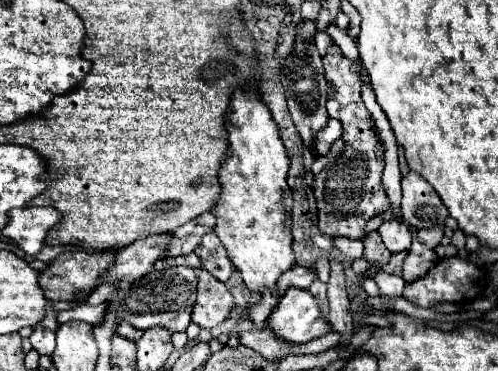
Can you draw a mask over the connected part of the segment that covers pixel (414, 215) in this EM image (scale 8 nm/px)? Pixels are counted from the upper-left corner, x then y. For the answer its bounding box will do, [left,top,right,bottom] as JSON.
[402,171,450,233]

